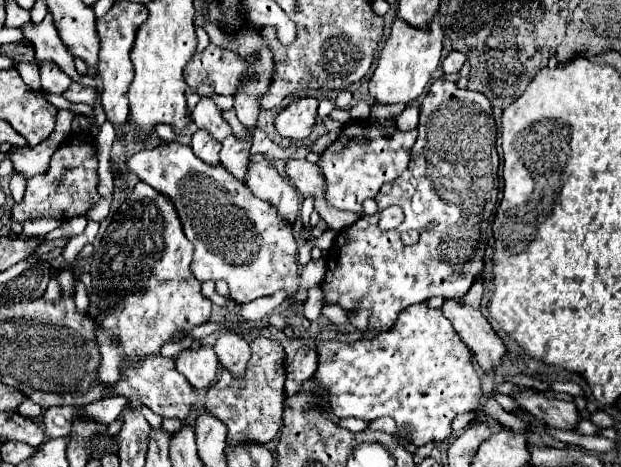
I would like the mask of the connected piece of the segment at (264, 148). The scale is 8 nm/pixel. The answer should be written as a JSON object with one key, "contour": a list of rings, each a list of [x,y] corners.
{"contour":[[[257,128],[253,134],[252,147],[250,149],[250,155],[261,153],[267,156],[271,156],[277,160],[287,161],[295,153],[297,146],[283,148],[275,144],[267,135]]]}

